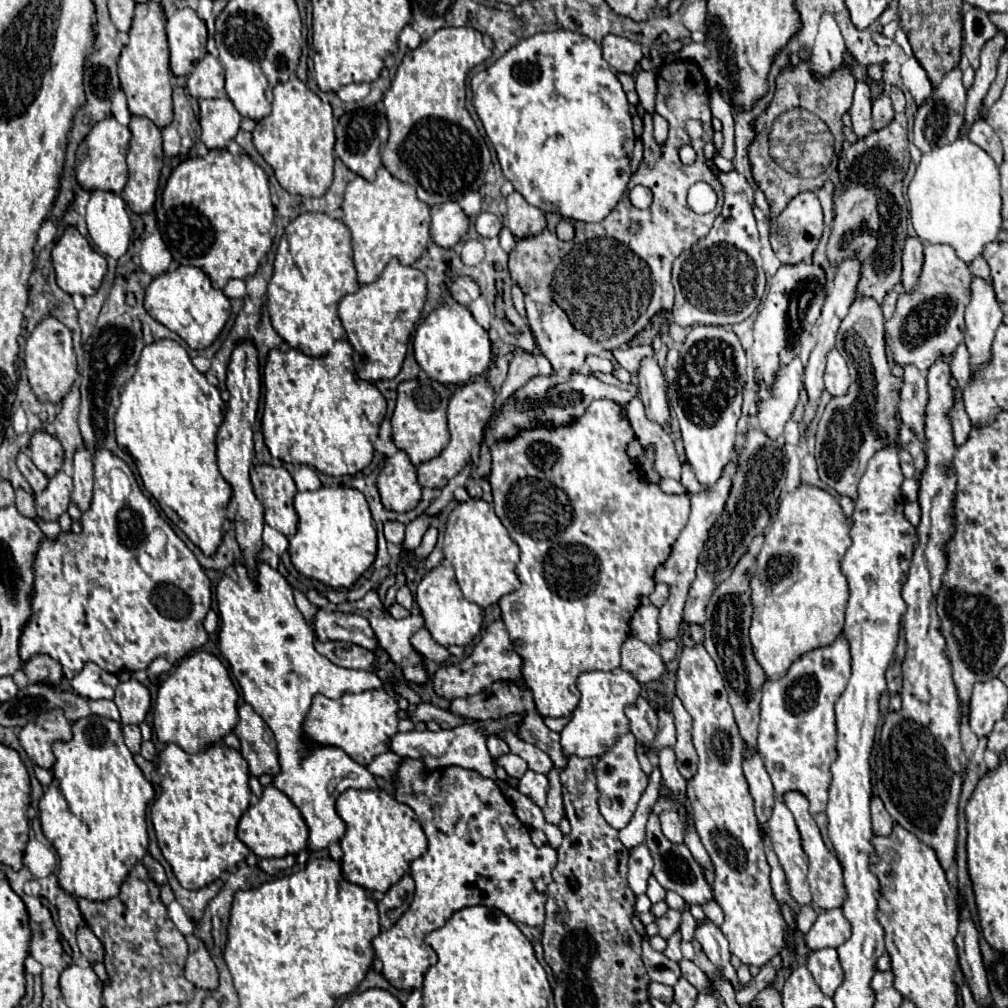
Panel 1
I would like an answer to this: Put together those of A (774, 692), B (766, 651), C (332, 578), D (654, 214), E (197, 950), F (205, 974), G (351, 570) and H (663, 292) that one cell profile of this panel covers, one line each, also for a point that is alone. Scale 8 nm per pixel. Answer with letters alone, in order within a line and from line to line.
A
B
C G
D H
E F

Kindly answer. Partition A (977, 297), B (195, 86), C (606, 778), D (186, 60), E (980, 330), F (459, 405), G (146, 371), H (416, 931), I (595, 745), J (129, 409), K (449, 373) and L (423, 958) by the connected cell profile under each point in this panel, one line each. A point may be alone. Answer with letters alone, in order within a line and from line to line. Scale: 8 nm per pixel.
A E
B
C
D
F
G J
H L
I
K

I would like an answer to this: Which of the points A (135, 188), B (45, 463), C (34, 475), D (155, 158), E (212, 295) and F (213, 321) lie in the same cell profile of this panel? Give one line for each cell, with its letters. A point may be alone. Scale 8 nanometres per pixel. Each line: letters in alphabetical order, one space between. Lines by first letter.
A D
B
C
E F

